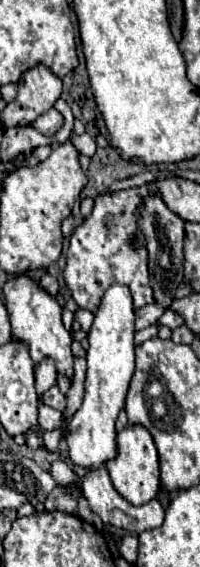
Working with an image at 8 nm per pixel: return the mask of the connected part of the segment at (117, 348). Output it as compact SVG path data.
M111 285L95 311L95 321L89 331L87 349L87 375L83 405L65 427L65 439L69 445L69 457L73 465L85 471L95 471L117 455L117 431L115 423L119 411L125 407L127 387L135 369L135 307L129 287Z

